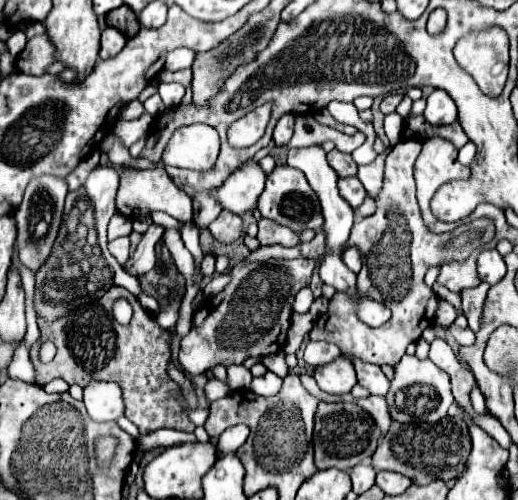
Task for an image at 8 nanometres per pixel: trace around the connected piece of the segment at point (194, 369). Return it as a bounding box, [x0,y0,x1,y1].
[178,259,316,377]

